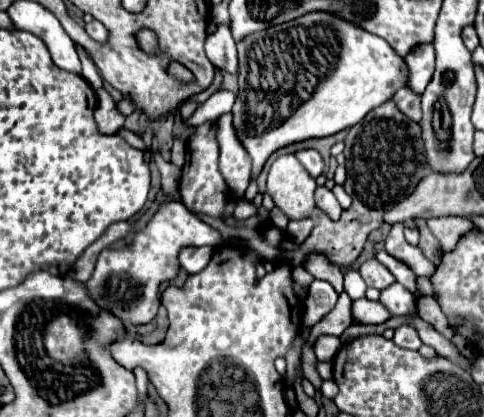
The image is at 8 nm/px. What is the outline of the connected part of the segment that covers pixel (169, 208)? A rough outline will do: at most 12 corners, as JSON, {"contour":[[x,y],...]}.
{"contour":[[181,202],[132,246],[106,248],[86,284],[112,316],[148,324],[186,246],[222,236]]}

